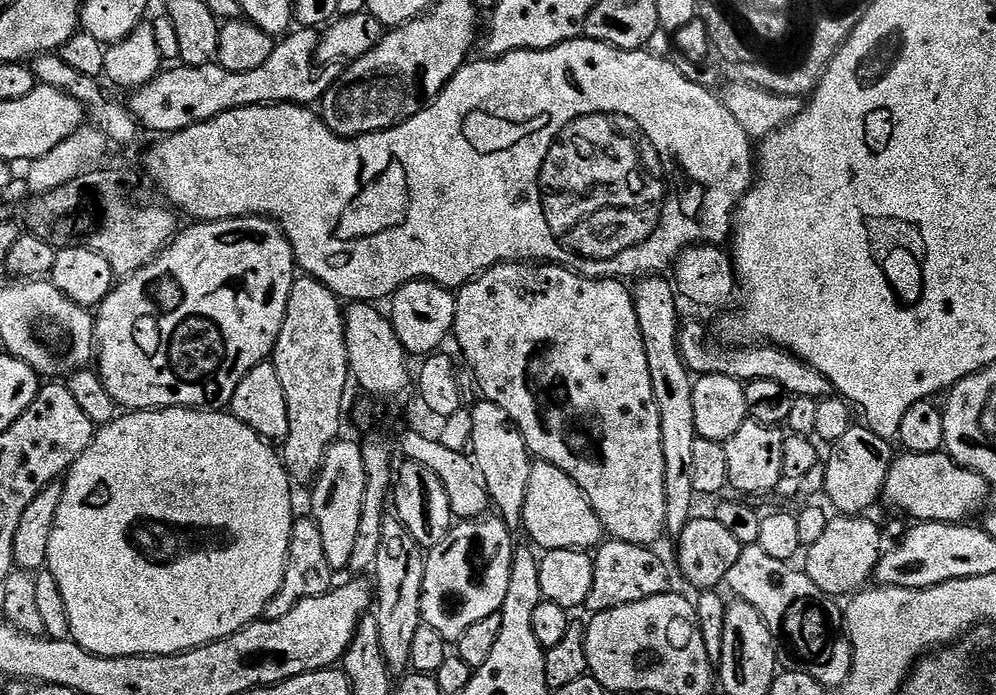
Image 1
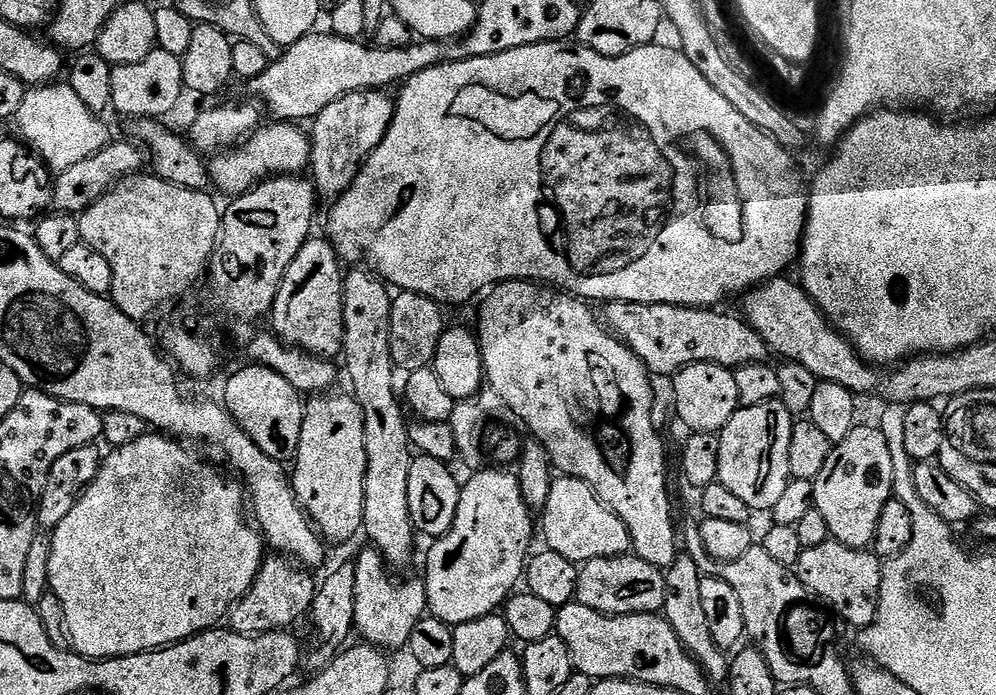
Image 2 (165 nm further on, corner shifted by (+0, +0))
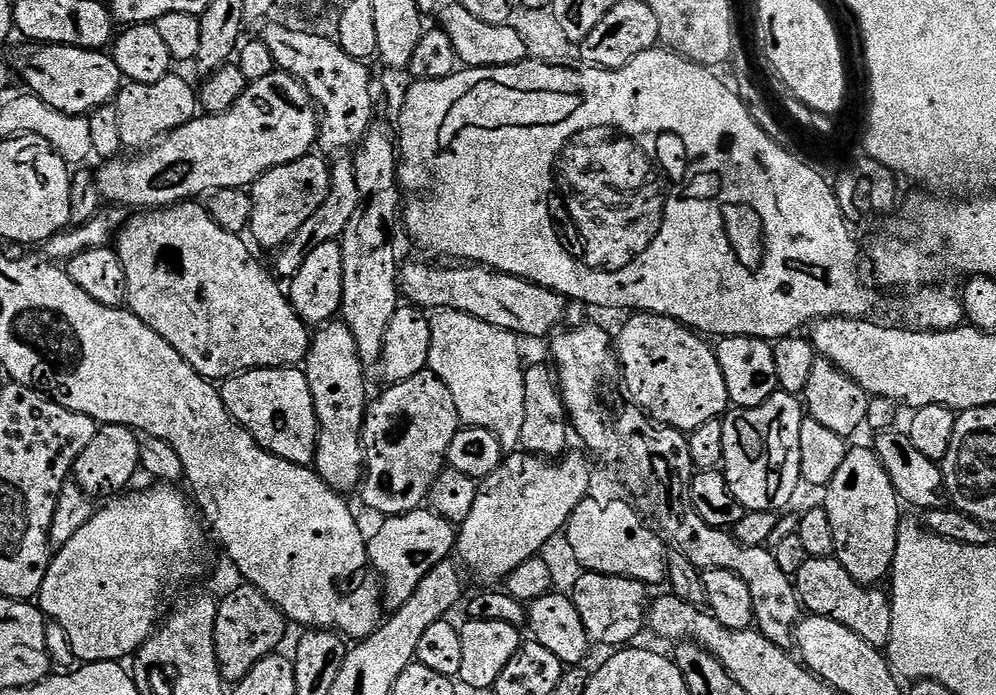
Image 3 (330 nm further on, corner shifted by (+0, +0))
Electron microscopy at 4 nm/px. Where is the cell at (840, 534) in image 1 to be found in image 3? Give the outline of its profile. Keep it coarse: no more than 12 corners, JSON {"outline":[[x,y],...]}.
{"outline":[[832,556],[809,558],[794,583],[811,615],[887,649],[887,591],[846,574]]}

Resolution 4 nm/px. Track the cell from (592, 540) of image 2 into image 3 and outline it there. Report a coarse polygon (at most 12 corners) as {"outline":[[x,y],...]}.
{"outline":[[583,500],[568,548],[581,569],[665,579],[661,533],[624,500]]}

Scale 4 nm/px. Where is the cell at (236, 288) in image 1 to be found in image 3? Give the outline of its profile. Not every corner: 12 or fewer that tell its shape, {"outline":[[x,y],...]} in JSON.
{"outline":[[309,154],[252,185],[250,236],[279,250],[326,202],[332,170]]}

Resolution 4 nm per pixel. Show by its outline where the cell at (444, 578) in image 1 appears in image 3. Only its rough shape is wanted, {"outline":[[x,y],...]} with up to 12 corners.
{"outline":[[583,451],[505,455],[476,485],[459,563],[509,576],[589,499]]}

